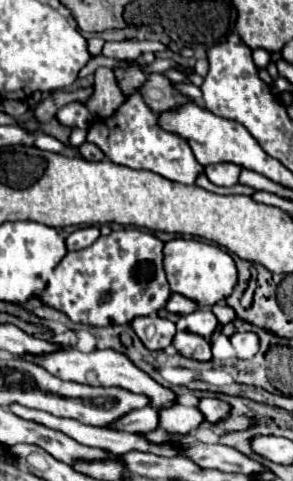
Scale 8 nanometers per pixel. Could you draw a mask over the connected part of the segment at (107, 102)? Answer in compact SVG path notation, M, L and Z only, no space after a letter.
M98 67L94 77L96 77L94 93L85 106L94 118L104 119L104 117L110 117L116 109L120 109L126 97L118 87L114 71L110 71L108 67Z

